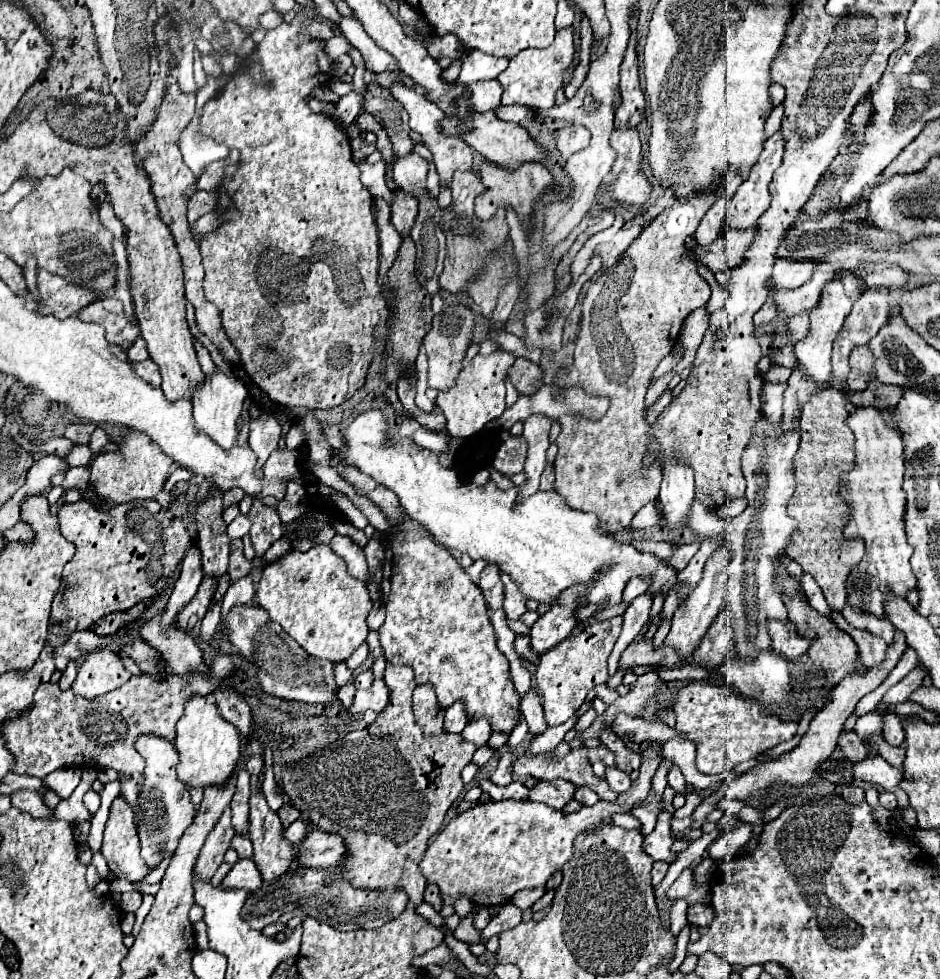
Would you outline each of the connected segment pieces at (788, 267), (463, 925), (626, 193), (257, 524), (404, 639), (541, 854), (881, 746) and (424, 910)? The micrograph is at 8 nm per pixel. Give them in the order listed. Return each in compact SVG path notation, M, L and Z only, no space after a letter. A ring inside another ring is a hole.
M778 258L774 264L772 278L768 278L768 284L774 290L800 288L806 280L810 280L812 272L814 272L814 262L794 262L794 260Z
M474 906L472 912L470 912L466 918L462 918L460 924L458 924L458 928L454 930L454 936L456 936L458 940L466 942L466 944L480 944L480 942L486 944L486 940L482 940L482 932L474 928L474 916L476 916L478 908L480 908L480 906Z
M614 130L610 142L618 158L612 166L616 180L608 188L608 196L618 202L642 206L650 198L652 186L648 178L640 172L640 136L636 130Z
M254 498L254 506L248 514L248 518L252 520L252 544L256 550L256 556L262 556L276 540L280 540L286 532L276 508L268 508L262 504L260 498Z
M342 464L336 470L396 524L396 532L384 534L384 576L380 582L386 622L378 634L386 660L412 666L416 684L432 684L442 708L464 700L470 720L486 716L492 730L512 732L520 716L520 696L510 678L508 658L496 646L494 626L480 588L444 546L434 544L428 530L404 516L396 494L352 466Z
M652 742L650 748L644 750L638 780L624 794L620 794L618 802L600 800L596 806L584 806L584 810L564 816L560 810L546 804L530 800L502 800L484 802L458 814L428 846L426 856L420 862L422 874L428 882L438 884L442 894L448 894L454 900L462 894L480 906L506 904L520 890L544 886L546 880L570 860L574 838L578 834L588 828L598 828L604 818L610 822L614 812L628 812L634 802L648 796L652 774L660 766L662 744Z
M882 734L874 735L868 739L873 748L892 766L901 768L905 759L905 749L892 747L883 738Z
M422 902L418 908L416 908L416 912L418 914L422 914L428 922L432 922L436 928L442 928L444 926L444 918L432 908L432 904L428 904L428 902Z

